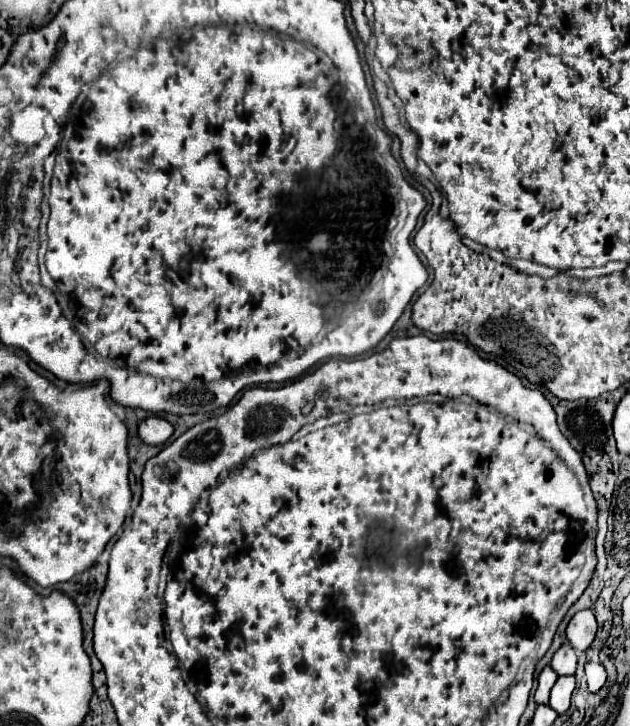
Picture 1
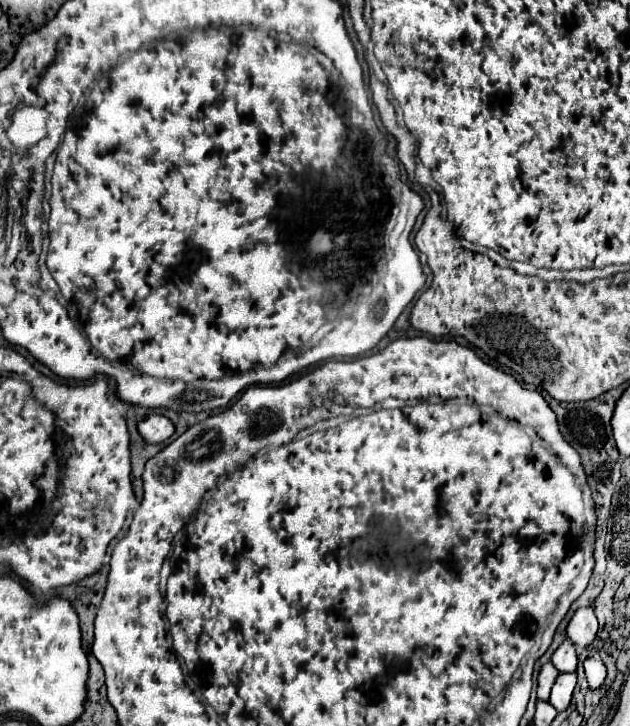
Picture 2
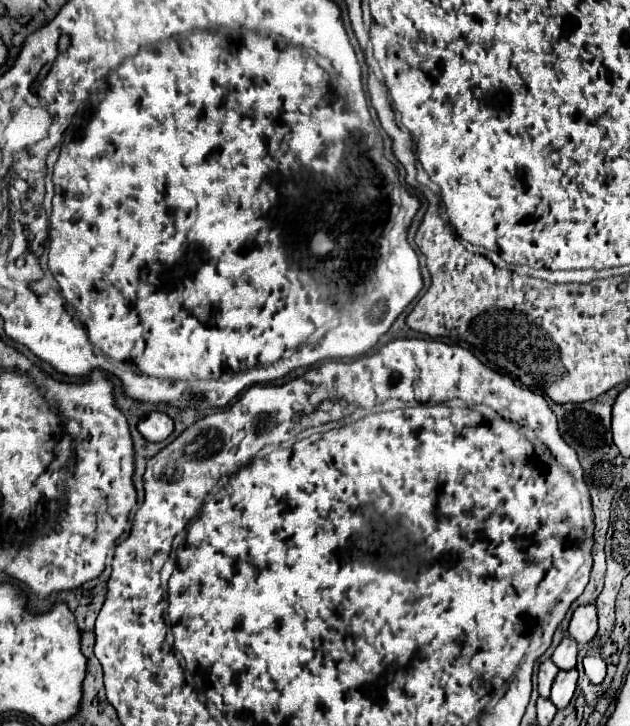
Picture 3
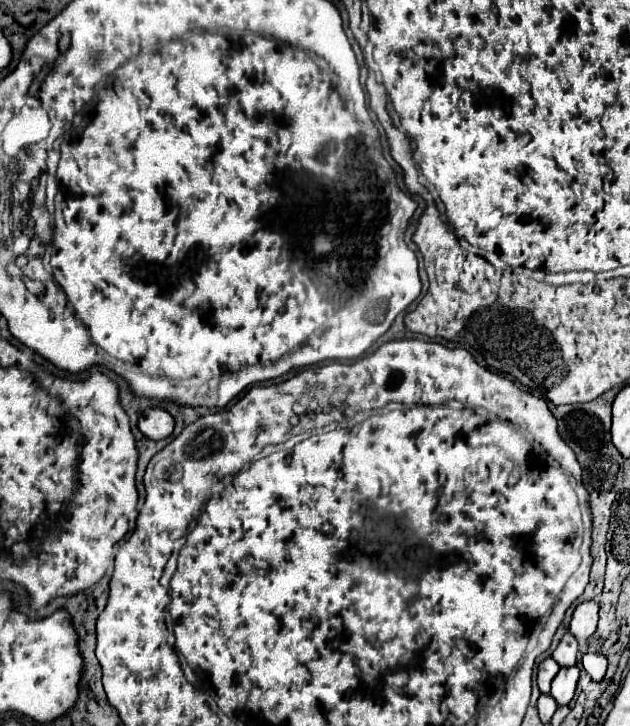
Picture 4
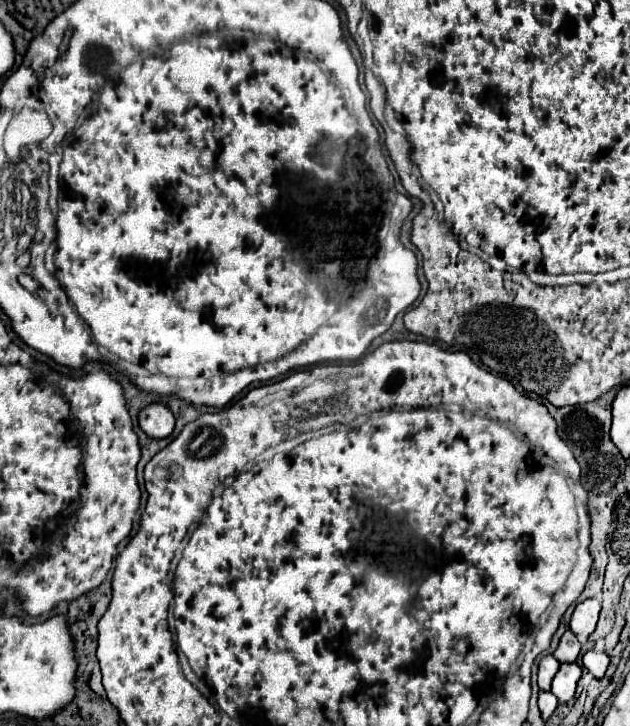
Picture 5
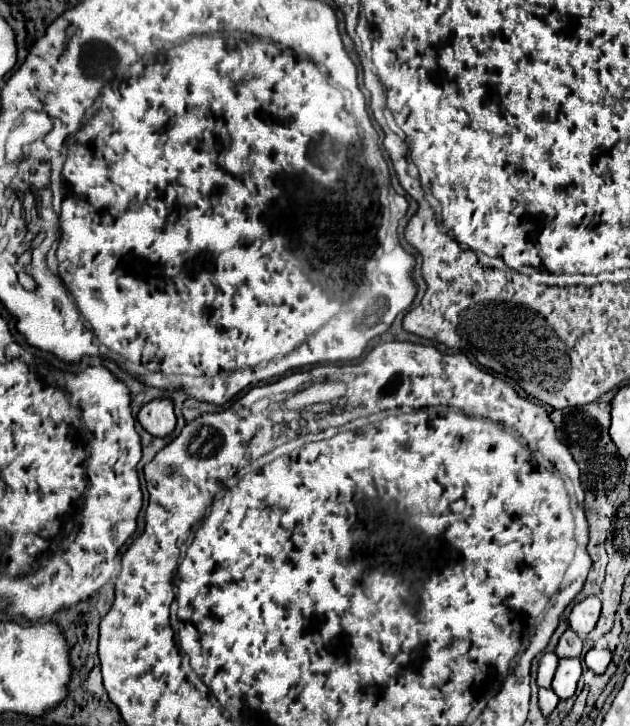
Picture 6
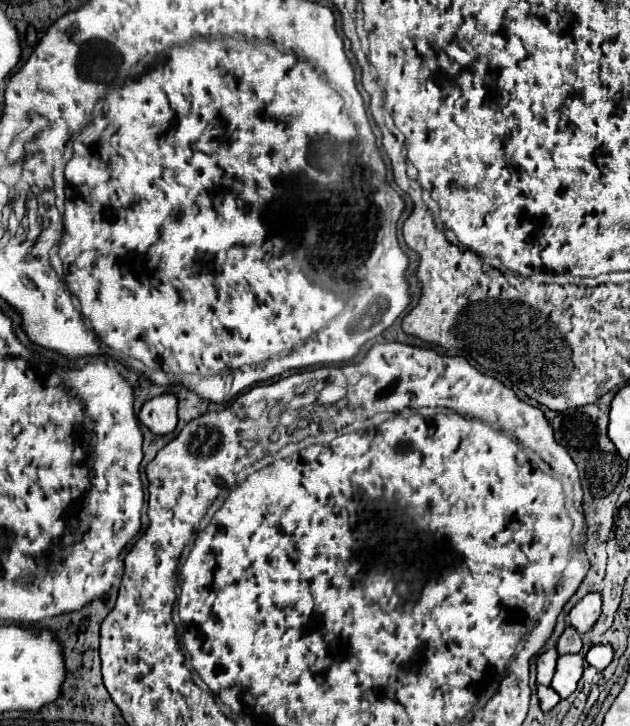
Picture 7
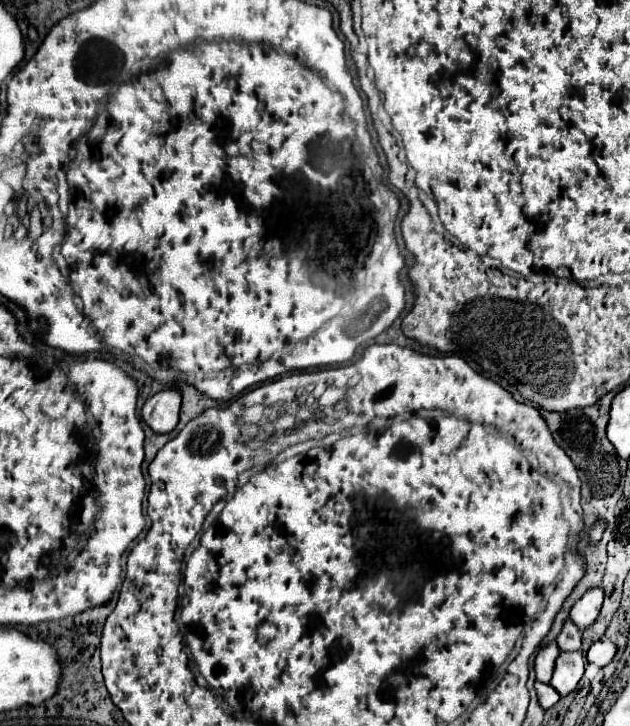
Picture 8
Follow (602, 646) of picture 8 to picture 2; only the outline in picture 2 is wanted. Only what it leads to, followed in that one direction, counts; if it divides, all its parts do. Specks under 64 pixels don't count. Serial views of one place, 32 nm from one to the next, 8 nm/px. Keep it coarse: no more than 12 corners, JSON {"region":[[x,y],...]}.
{"region":[[586,658],[584,672],[592,690],[606,680],[606,666],[596,658]]}

